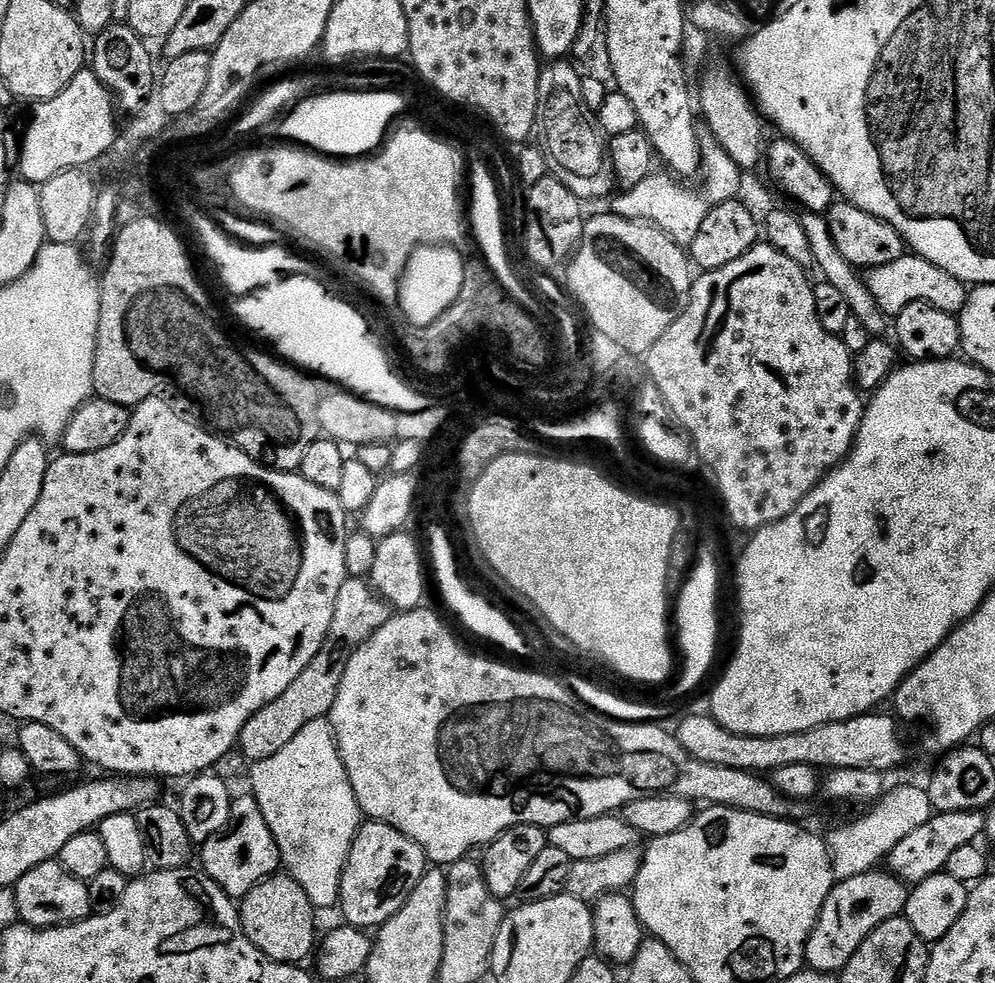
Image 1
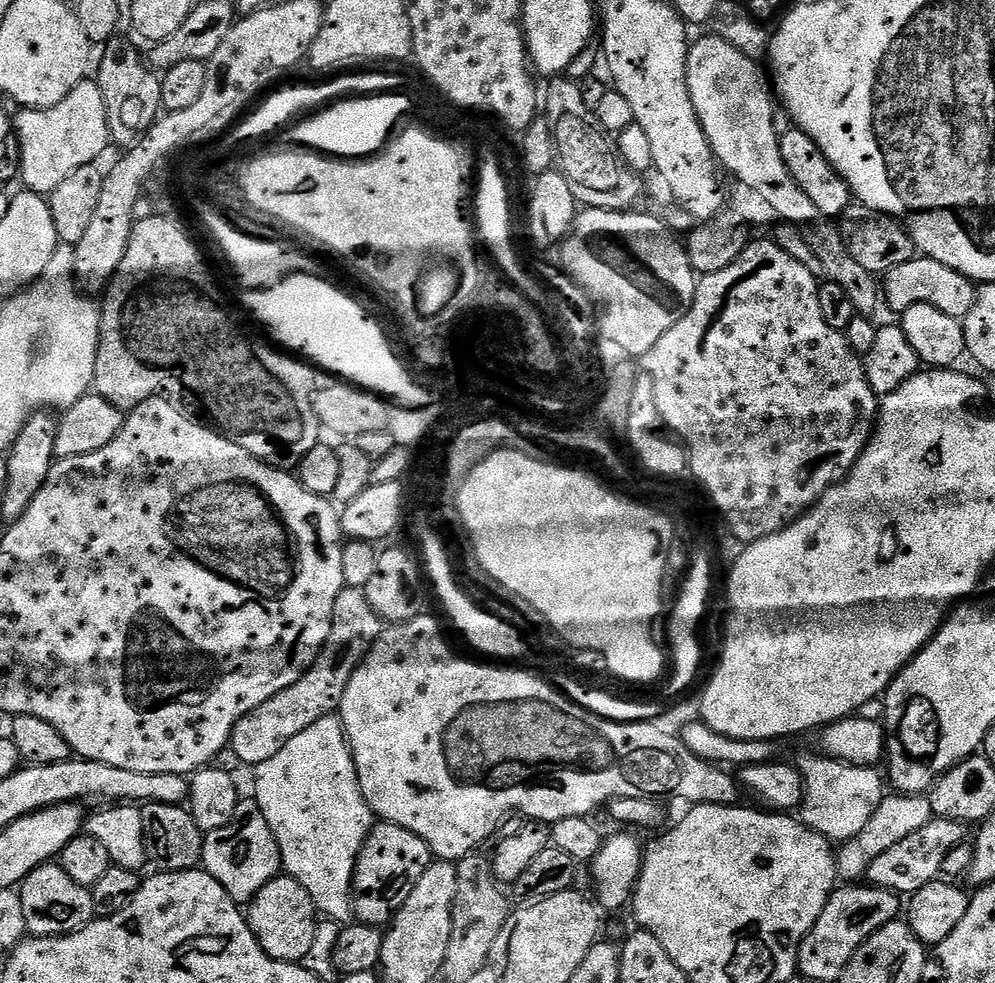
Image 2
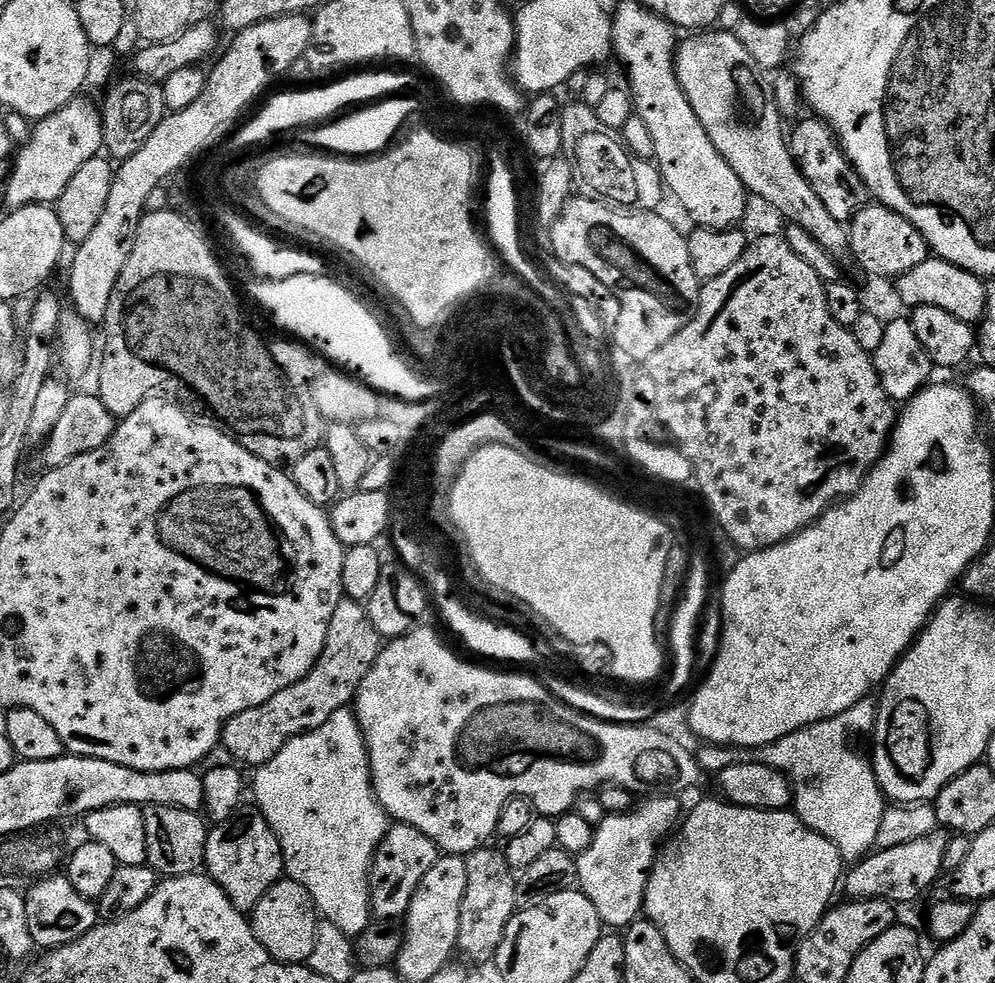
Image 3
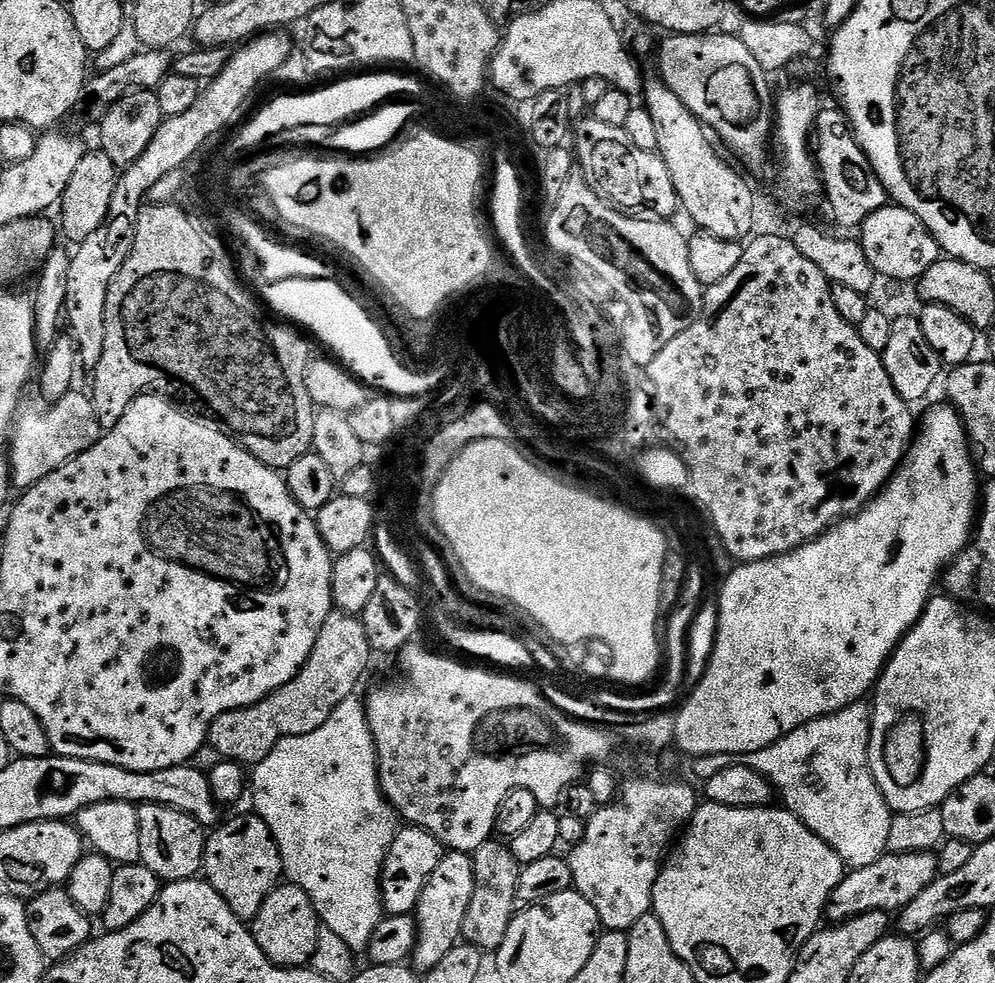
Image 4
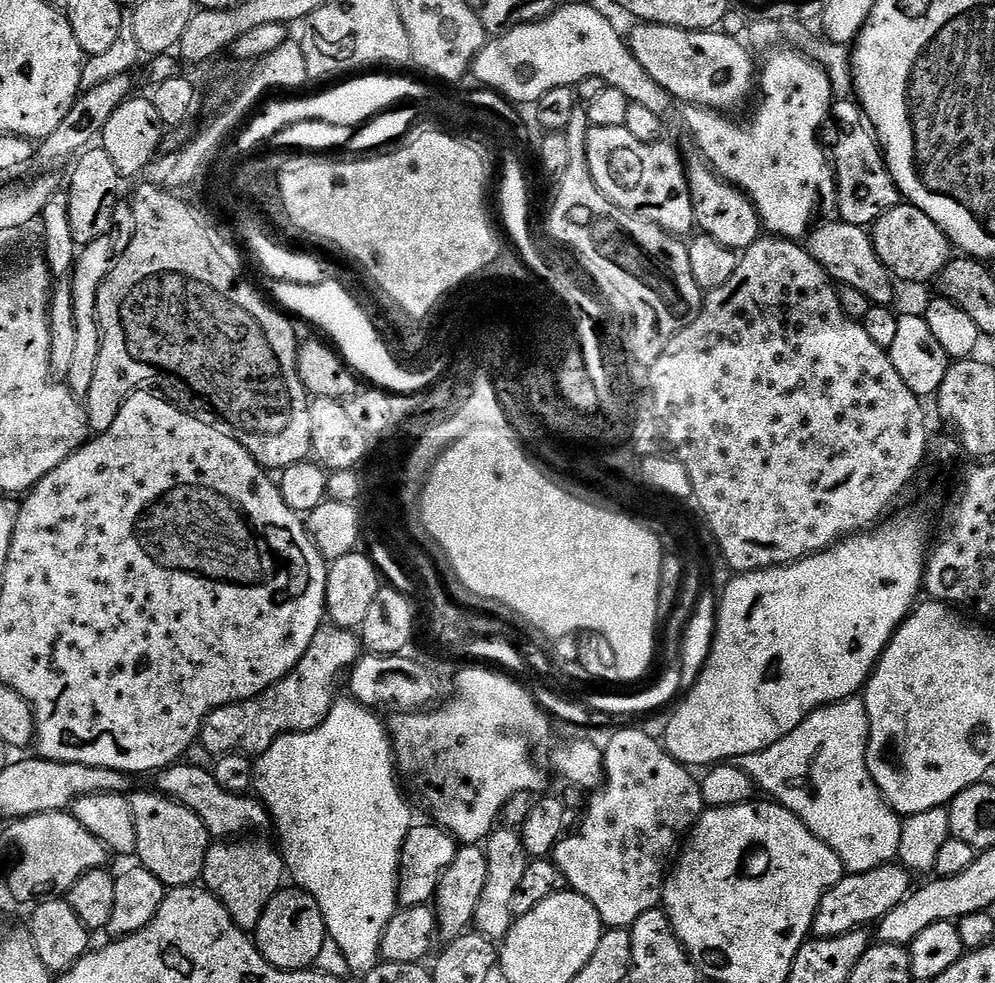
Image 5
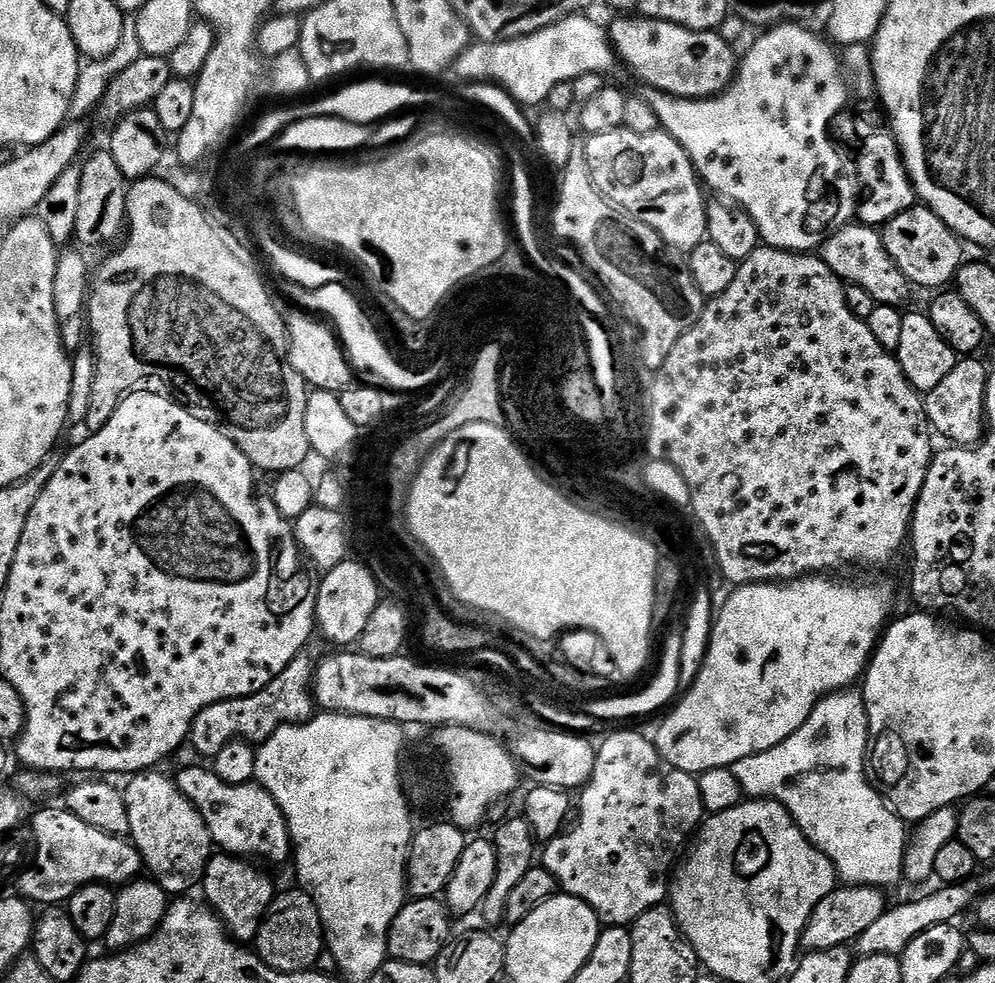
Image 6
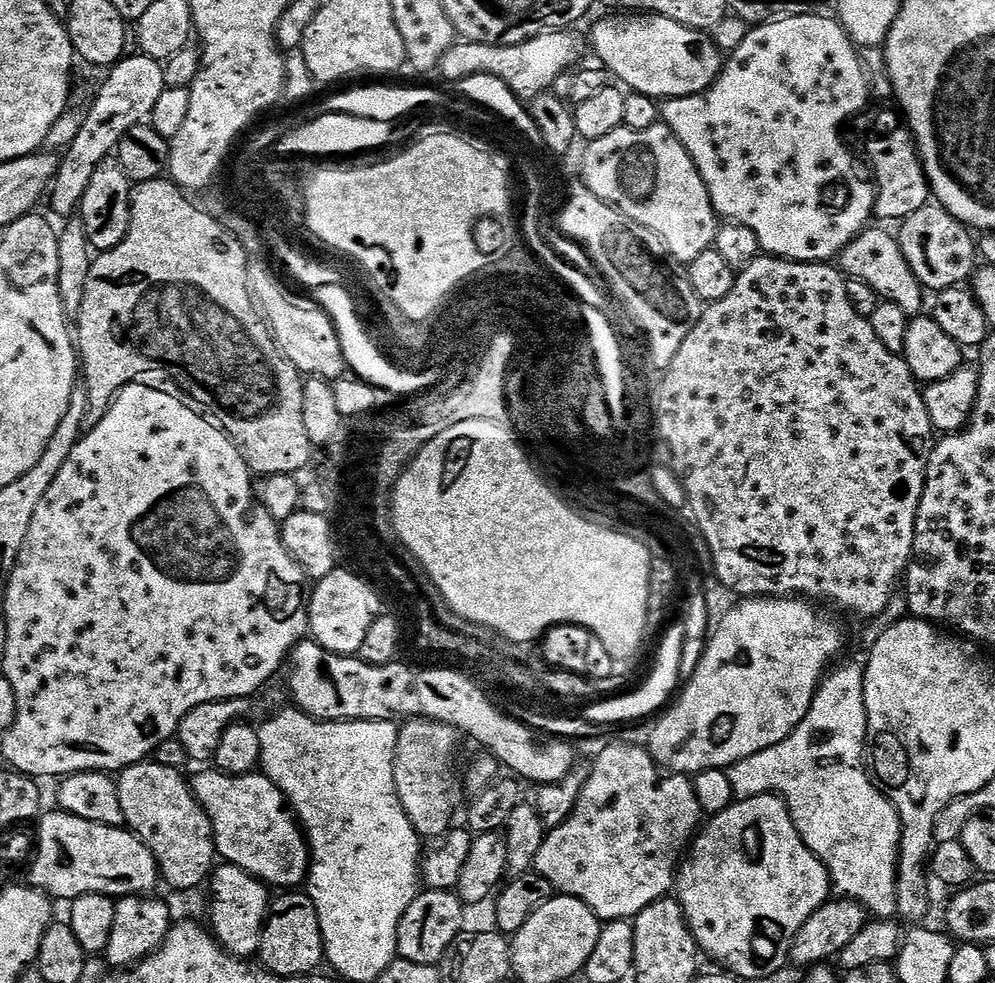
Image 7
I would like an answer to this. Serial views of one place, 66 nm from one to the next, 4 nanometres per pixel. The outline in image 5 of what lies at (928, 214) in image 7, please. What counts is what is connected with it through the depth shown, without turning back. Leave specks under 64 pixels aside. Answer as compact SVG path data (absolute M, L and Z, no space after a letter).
M907 202L886 210L886 214L882 214L882 218L871 225L870 235L878 258L882 258L882 262L897 281L905 280L908 284L935 281L954 256L952 241L936 225L934 218L922 214L922 210Z

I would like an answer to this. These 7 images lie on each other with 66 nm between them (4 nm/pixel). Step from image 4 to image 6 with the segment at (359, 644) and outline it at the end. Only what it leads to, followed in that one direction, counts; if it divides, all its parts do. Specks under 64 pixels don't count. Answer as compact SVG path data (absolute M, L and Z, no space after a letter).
M309 646L299 652L294 662L290 662L290 666L286 666L286 670L282 670L282 674L278 674L278 678L274 678L262 690L203 708L192 723L190 739L195 749L204 758L211 758L222 750L222 746L238 739L259 746L270 738L270 734L274 734L274 730L287 724L304 724L312 719L318 708L312 695L312 677L316 675L316 665L321 656L322 652L315 646Z

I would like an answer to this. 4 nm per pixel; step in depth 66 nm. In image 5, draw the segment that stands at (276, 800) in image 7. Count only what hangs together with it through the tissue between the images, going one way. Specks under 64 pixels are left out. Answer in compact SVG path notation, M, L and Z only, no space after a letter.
M177 762L162 768L155 773L155 791L161 792L182 806L194 810L198 818L202 818L202 826L206 826L209 837L240 838L245 834L256 834L259 828L269 827L270 817L267 808L252 794L241 794L222 790L212 776L211 771L190 766L185 762Z

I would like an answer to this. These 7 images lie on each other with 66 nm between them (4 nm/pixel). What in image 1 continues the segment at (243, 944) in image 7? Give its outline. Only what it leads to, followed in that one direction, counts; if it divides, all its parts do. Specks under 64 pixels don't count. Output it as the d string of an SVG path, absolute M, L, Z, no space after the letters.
M251 794L237 795L230 806L230 822L214 834L202 845L198 852L202 870L233 901L243 900L254 886L268 880L281 871L278 842L274 842L274 834L270 834L270 826L266 826L266 818L262 818L262 806Z

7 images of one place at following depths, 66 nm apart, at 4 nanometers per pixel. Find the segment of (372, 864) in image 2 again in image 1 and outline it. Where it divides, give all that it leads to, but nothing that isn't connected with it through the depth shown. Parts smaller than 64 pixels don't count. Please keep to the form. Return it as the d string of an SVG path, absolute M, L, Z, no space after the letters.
M377 820L361 823L358 834L350 846L350 854L340 879L338 912L344 915L343 923L353 928L379 930L390 918L394 918L394 914L398 914L398 910L402 910L402 906L406 906L406 898L414 894L414 886L422 882L429 867L430 861L422 846L418 846L414 838L406 838L402 830L394 830L394 826L386 826Z

